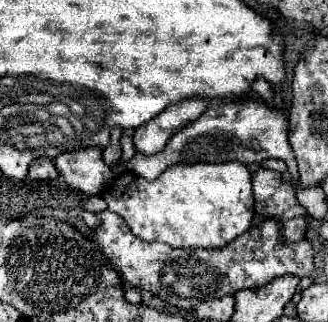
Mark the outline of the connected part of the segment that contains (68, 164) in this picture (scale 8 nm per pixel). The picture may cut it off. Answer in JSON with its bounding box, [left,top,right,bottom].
[54,149,114,195]

